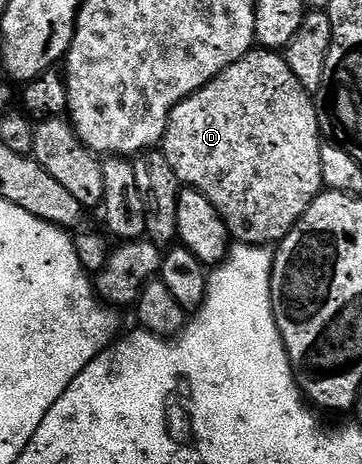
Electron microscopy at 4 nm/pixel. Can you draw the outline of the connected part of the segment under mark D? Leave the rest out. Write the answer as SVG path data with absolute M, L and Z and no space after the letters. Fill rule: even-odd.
M258 47L172 111L161 152L172 163L179 182L200 191L216 207L235 242L263 247L281 243L323 192L320 155L324 141L318 138L314 101L296 75L292 75L285 56Z

